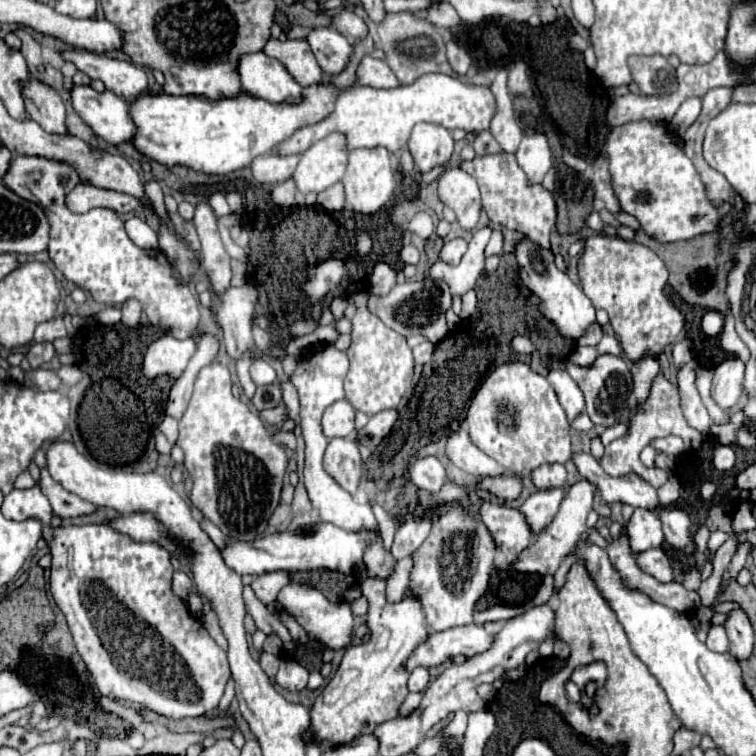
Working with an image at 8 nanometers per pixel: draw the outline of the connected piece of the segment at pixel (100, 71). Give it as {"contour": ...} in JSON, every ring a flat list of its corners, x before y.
{"contour":[[67,51,63,53,63,59,73,61,77,69,91,79,101,79,105,87,121,99,131,101,147,89,145,71,125,59,109,59,89,51]]}

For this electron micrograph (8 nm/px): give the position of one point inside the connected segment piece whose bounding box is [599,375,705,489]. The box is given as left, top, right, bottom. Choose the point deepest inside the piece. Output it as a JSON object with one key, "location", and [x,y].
{"location":[660,415]}

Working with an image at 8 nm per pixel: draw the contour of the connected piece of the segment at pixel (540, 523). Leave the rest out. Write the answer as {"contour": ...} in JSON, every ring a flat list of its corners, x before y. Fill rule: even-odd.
{"contour":[[547,489,547,491,537,491,519,507,533,533,543,531,553,521,553,517,559,511,561,499,563,499,563,489]]}

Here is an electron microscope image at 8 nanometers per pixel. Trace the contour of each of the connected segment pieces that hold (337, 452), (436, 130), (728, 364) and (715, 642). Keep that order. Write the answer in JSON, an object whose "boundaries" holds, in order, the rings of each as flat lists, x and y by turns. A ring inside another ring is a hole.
{"boundaries":[[[335,437,325,451,325,471,351,495,355,495,361,481,361,455,359,445,353,439]],[[417,123,409,137,409,151,413,155,415,167,425,173,437,165,443,165,451,159,453,153,453,137,441,125,433,123]],[[737,357,725,359,715,369,711,395,719,407,731,407,739,401,743,393,743,375,745,375,745,363]],[[717,625,717,627,711,627,711,629,709,629,709,635,707,635,707,647,709,647,711,651,717,651,717,653,727,651,729,639,727,639,727,633,725,633,723,627]]]}

